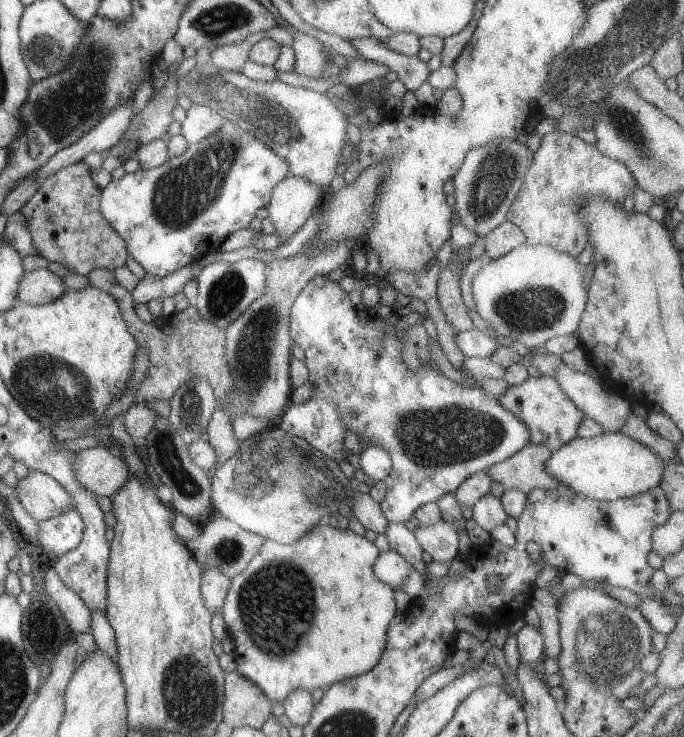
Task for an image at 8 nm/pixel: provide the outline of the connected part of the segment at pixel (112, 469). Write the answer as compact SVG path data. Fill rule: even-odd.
M102 445L81 450L73 460L76 478L96 496L111 497L129 477L125 460L110 453Z

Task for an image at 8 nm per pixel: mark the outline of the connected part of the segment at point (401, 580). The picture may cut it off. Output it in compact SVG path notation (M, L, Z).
M381 552L373 564L375 575L394 590L406 584L408 575L413 572L412 565L398 552Z

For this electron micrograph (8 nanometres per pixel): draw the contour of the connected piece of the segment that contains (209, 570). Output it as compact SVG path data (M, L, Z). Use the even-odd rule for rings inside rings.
M204 567L201 576L201 589L204 606L213 614L223 612L223 602L231 585L222 571L214 567Z

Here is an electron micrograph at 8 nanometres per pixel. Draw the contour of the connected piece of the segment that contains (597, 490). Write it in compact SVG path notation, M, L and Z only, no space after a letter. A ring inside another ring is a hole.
M602 433L592 438L574 437L556 449L545 462L547 473L563 482L574 493L595 501L627 498L659 484L665 464L642 443L622 433Z

